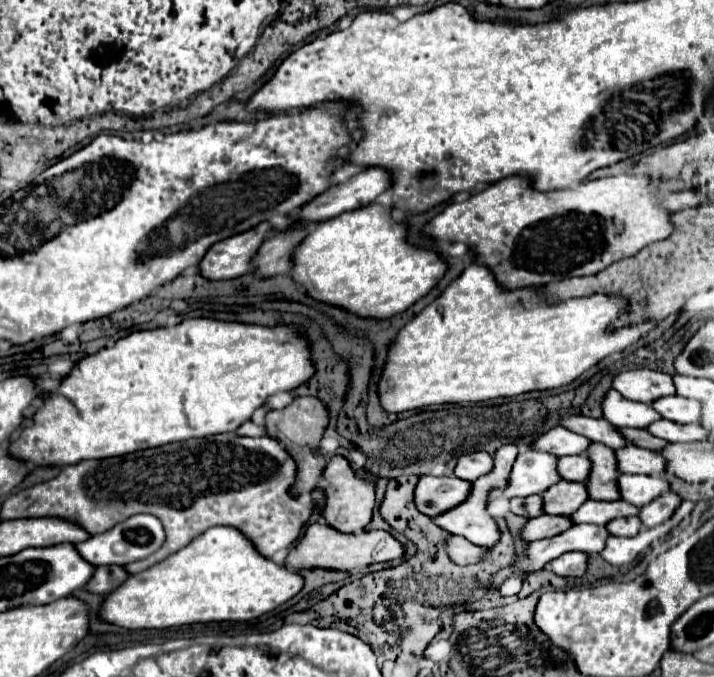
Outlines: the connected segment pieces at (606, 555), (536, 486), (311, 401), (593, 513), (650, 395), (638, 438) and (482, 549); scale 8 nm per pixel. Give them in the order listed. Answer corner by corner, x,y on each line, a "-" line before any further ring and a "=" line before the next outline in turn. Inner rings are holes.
662,524
658,528
648,528
640,532
634,538
620,538
620,536
610,536
606,542
606,548
600,552
600,556
612,564
612,566
626,566
630,564
638,554
642,554
652,542
660,540
666,536
670,530
668,524
=
528,448
518,454
510,474
508,488
492,490
490,500
542,494
550,486
554,486
554,482
560,482
560,480
562,478
558,474
558,458
554,458
554,454
=
294,398
294,402
282,410
270,410
266,416
266,428
268,428
268,436
274,436
298,462
298,484
294,488
294,494
304,494
304,492
312,492
320,478
322,478
322,470
326,468
326,458
320,450
320,440
324,436
324,430
328,428
330,422
330,412
328,406
320,400
320,398
=
586,500
580,510
576,510
570,518
574,524
608,524
614,518
620,516
638,516
638,508
630,506
630,502
614,500
614,502
598,502
598,500
=
650,368
620,372
614,378
612,386
622,396
626,396
630,400
638,400
638,402
648,402
648,404
652,404
658,398
676,394
672,376
666,372
650,370
=
620,428
620,432
632,440
634,446
640,446
640,448
648,448
648,450
660,450
662,446
666,446
668,442
662,440
662,438
654,438
648,430
644,428
=
450,536
448,540
448,554
456,564
476,564
482,558
490,556
490,548
486,546
474,546
472,542
466,542
466,538

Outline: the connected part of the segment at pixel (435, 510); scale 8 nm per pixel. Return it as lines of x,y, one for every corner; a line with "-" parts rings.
422,476
414,490
414,500
418,510
422,510
428,516
438,516
454,506
458,502
466,500
466,494
470,492
470,482
446,476
446,478
436,478
436,476

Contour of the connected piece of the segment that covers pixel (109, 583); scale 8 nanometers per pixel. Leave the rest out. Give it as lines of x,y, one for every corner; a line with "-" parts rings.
100,566
96,568
92,580
86,584
86,588
90,592
96,594
110,594
112,590
116,590
120,586
120,582
126,582
128,570
124,570
124,566

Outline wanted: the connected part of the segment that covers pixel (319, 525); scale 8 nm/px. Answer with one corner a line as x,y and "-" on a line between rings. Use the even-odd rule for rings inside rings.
316,522
308,526
306,534
300,538
298,546
286,560
290,570
304,570
304,568
330,568
330,570
358,570
370,566
374,562
388,562
404,556
404,546
386,530
362,530
358,534
342,534
324,522

